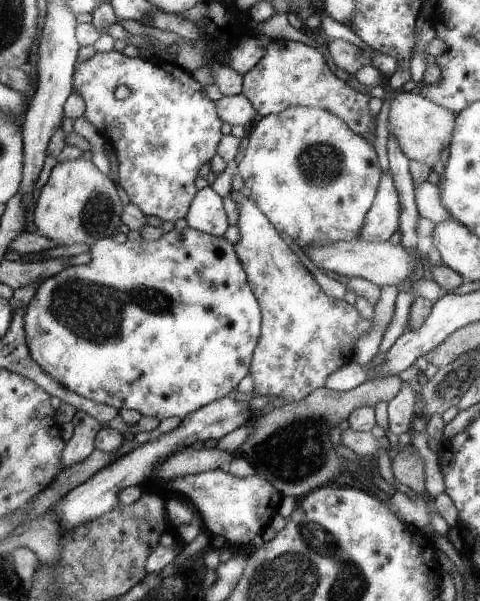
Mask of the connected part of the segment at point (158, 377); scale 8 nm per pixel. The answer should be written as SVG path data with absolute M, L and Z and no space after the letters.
M174 227L157 241L127 240L118 244L113 237L104 237L91 246L90 254L92 255L90 263L68 266L62 272L42 282L24 311L26 344L30 356L56 382L94 402L107 404L118 410L131 408L140 412L142 417L153 416L161 421L162 418L169 416L183 419L208 402L230 394L238 386L238 382L248 374L252 362L252 350L258 344L261 333L262 313L257 298L248 284L247 274L235 251L235 246L223 236L215 237L190 227L182 230Z

